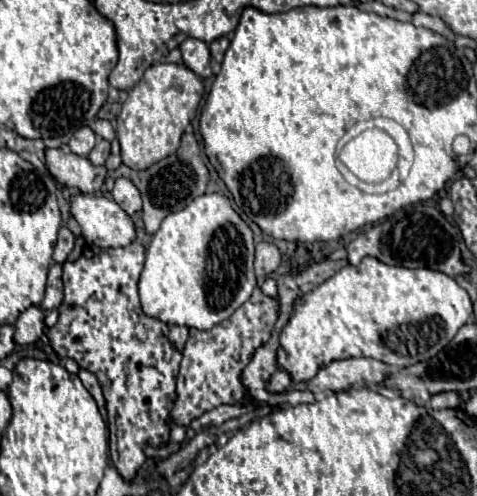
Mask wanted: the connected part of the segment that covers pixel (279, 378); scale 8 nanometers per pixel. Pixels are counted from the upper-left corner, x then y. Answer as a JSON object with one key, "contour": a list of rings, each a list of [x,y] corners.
{"contour":[[[277,370],[277,372],[271,376],[267,390],[269,390],[269,392],[285,392],[289,386],[291,386],[291,376],[289,376],[287,372],[283,372],[283,370]]]}

